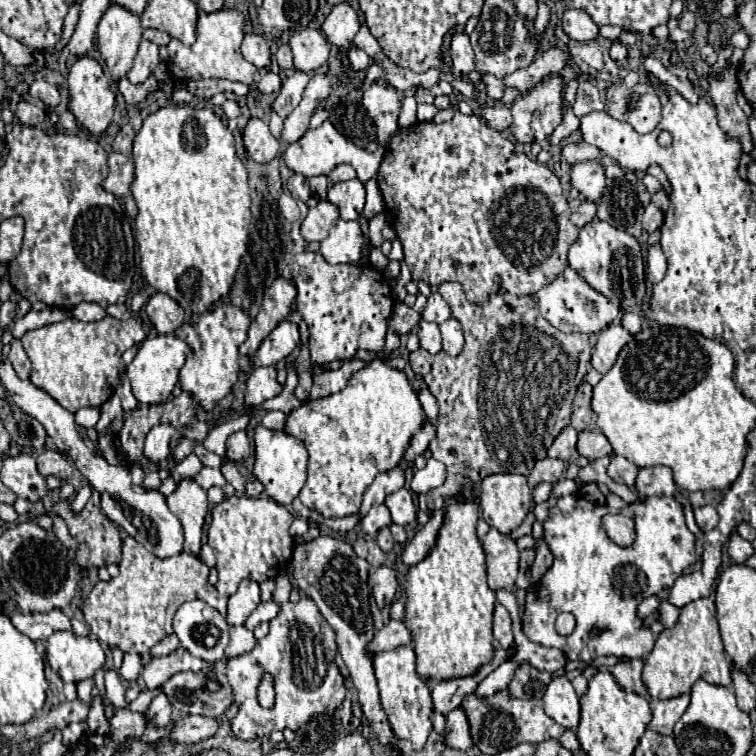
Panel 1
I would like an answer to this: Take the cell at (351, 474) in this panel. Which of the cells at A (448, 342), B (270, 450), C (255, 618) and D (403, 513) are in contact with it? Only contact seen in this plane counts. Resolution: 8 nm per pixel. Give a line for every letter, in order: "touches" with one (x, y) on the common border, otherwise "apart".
A: apart
B: touches (307, 458)
C: apart
D: apart

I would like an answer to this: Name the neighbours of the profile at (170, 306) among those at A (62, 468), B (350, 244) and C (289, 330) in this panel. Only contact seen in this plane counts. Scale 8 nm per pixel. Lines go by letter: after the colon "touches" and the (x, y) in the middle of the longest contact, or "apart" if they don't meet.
A: apart
B: apart
C: apart

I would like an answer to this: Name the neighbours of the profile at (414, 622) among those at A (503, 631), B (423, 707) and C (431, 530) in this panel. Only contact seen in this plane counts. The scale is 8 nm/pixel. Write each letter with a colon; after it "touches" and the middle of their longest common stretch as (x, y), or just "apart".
A: touches (492, 626)
B: touches (415, 666)
C: touches (435, 540)

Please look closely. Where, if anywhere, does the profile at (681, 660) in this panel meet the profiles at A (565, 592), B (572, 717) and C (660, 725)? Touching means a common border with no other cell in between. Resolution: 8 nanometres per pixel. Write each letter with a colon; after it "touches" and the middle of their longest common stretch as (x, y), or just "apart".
A: touches (652, 649)
B: apart
C: touches (668, 697)

